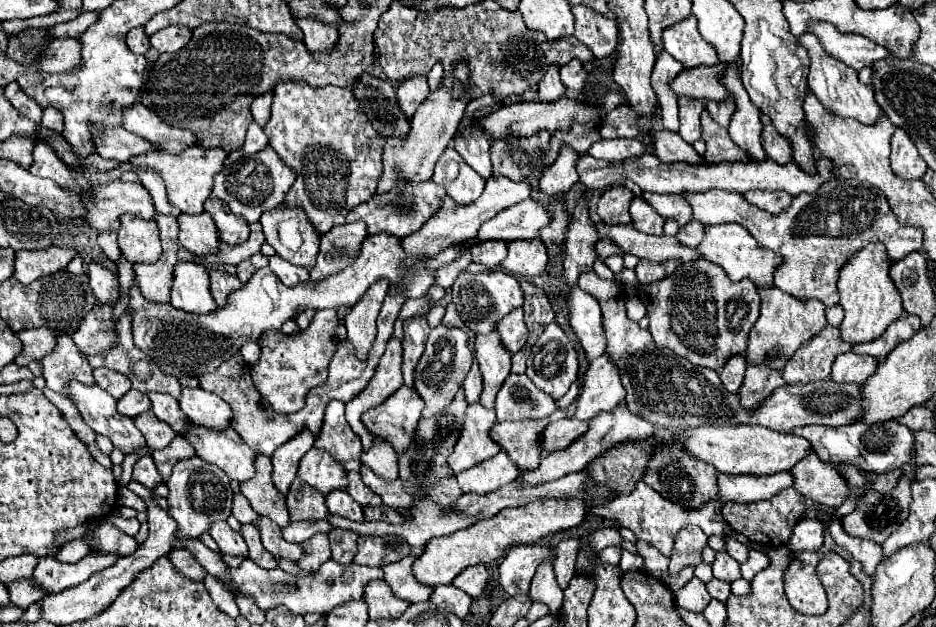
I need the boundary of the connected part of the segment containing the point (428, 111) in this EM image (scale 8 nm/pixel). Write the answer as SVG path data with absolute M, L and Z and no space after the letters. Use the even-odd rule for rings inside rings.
M457 61L457 65L443 75L441 83L437 85L437 89L425 99L421 101L421 105L417 107L413 119L411 119L411 133L409 137L405 139L397 139L397 137L391 137L387 139L385 143L385 149L383 149L383 175L379 179L379 185L377 185L377 193L385 193L389 191L397 179L407 179L407 181L425 181L425 179L431 179L433 175L433 167L437 163L437 159L441 157L441 153L447 149L447 145L451 143L453 135L457 133L459 125L461 125L461 119L463 119L463 111L469 103L469 93L463 91L461 97L453 97L453 87L455 85L461 85L463 89L467 89L469 85L469 65L467 61ZM393 165L399 167L399 171L393 169Z

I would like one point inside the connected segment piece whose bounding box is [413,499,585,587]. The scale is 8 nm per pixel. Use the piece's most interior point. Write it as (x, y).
(445, 557)

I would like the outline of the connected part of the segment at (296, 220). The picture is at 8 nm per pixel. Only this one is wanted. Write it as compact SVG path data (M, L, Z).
M277 207L261 215L267 243L279 257L293 265L311 269L317 261L321 233L309 221L301 207Z

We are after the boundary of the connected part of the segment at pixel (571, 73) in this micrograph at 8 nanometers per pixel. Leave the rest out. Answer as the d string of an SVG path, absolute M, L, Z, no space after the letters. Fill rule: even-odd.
M571 59L561 69L561 81L569 87L571 93L579 93L587 81L587 71L583 69L583 63L579 59Z

